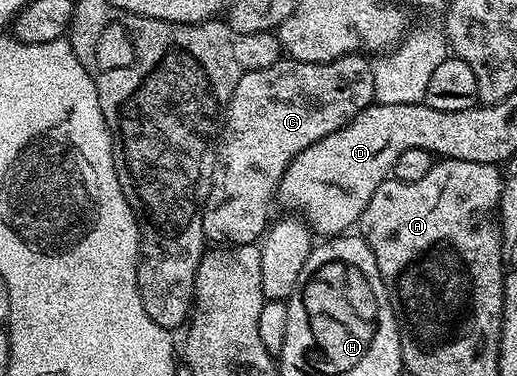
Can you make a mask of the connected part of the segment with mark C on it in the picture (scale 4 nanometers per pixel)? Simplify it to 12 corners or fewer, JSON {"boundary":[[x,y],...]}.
{"boundary":[[290,57],[233,89],[212,244],[266,232],[285,169],[375,102],[371,63]]}

